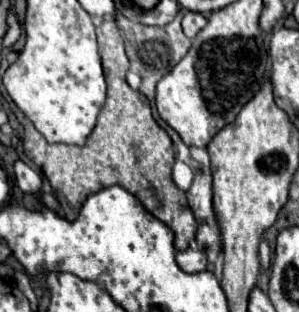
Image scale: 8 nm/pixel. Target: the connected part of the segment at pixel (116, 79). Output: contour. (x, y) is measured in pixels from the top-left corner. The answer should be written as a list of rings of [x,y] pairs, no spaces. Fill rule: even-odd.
[[[104,17],[104,23],[96,27],[96,33],[98,33],[98,45],[100,45],[108,95],[92,135],[82,147],[62,145],[62,143],[50,145],[28,119],[22,119],[22,125],[26,129],[24,153],[44,171],[54,193],[62,197],[60,198],[62,213],[68,221],[74,221],[78,217],[80,207],[88,195],[100,191],[102,187],[122,185],[124,189],[134,193],[154,217],[158,217],[162,223],[166,223],[174,231],[176,249],[188,249],[190,241],[196,235],[198,225],[196,225],[194,213],[184,211],[186,193],[178,189],[176,183],[172,181],[172,165],[176,161],[172,139],[154,121],[148,99],[126,83],[128,57],[124,53],[122,33],[114,17]]]

